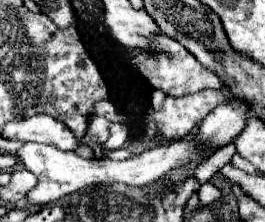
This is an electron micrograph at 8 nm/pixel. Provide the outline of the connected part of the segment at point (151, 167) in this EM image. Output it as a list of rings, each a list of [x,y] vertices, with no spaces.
[[[194,135],[180,139],[180,141],[172,141],[166,145],[158,145],[154,149],[148,149],[128,161],[112,161],[112,159],[82,159],[78,157],[74,151],[60,151],[58,147],[46,145],[46,143],[24,143],[16,157],[20,159],[20,163],[32,171],[34,175],[38,175],[38,185],[28,193],[28,203],[32,205],[48,205],[58,201],[64,195],[70,195],[78,189],[90,187],[90,185],[112,185],[112,183],[124,183],[124,185],[132,185],[132,187],[142,187],[146,183],[152,183],[152,179],[162,177],[166,171],[170,171],[176,165],[182,165],[190,159],[196,159],[196,155],[200,153],[198,143],[194,143]]]

